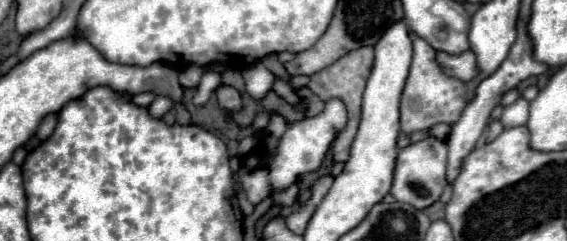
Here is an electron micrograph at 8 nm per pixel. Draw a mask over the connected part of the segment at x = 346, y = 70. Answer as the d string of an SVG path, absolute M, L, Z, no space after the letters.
M362 46L358 50L352 50L348 54L344 54L340 60L336 60L332 66L316 72L310 76L310 82L306 88L310 88L322 102L328 102L332 98L338 98L342 102L346 102L346 110L348 110L348 122L344 126L344 130L338 132L336 140L332 142L332 160L334 162L346 162L348 158L348 150L350 150L350 142L358 130L358 110L360 110L360 102L362 102L362 92L366 86L366 80L370 76L372 70L372 62L374 62L374 48L372 46Z

